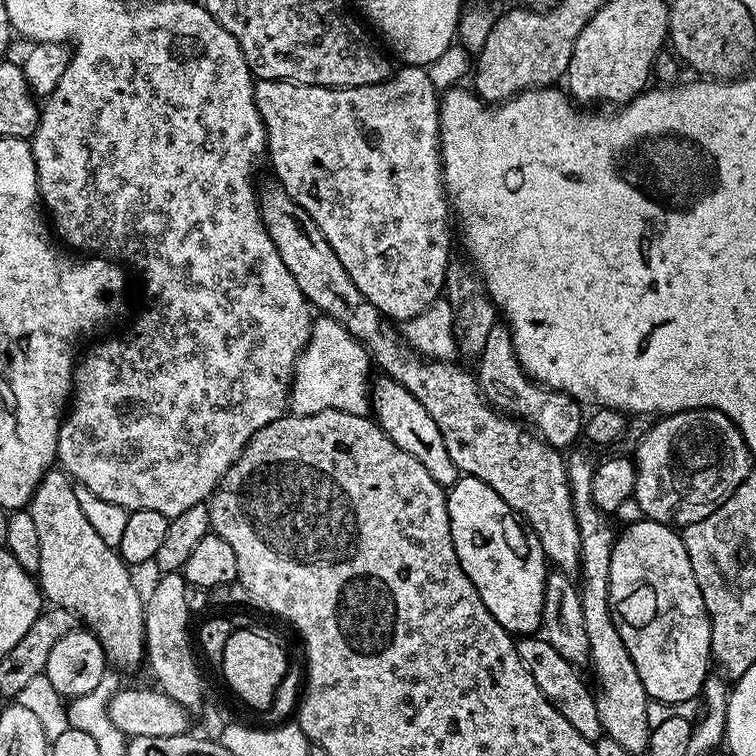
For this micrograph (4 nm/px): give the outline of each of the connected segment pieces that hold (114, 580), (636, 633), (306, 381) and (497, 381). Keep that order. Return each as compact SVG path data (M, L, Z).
M49 470L38 482L32 495L32 503L26 511L34 518L34 527L38 530L38 539L42 549L42 562L38 573L40 591L49 605L65 608L76 615L77 621L86 623L87 631L98 638L104 651L104 659L117 670L136 668L146 660L144 650L144 601L136 584L132 581L129 565L124 563L117 549L106 546L98 530L90 526L84 513L84 507L78 502L76 484L63 470Z
M643 518L627 525L624 533L612 541L612 569L608 583L608 598L612 601L612 617L618 634L642 678L649 700L663 704L681 704L696 700L704 691L712 658L712 619L708 617L705 599L694 578L690 558L686 554L684 537L675 527L657 520Z
M317 315L312 321L308 344L300 351L292 378L292 391L288 394L288 408L293 416L313 416L322 410L342 410L350 414L365 415L370 408L370 355L367 349L330 316Z
M497 322L490 334L486 334L486 346L482 346L477 364L480 365L474 368L474 375L480 384L480 393L496 411L531 426L544 443L557 450L571 449L575 445L572 443L581 439L586 412L580 401L565 392L555 392L552 388L537 384L531 376L524 373L514 354L512 336L503 323Z

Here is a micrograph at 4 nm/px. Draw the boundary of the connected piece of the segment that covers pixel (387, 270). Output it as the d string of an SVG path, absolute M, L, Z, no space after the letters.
M400 66L400 69L393 71L389 79L383 84L375 84L374 86L358 86L357 88L323 88L322 86L314 86L313 84L295 84L289 80L256 80L254 90L254 98L258 106L258 114L264 123L264 135L266 137L266 156L272 159L272 168L276 171L275 179L286 190L286 194L290 194L290 198L294 198L294 202L298 206L302 206L302 210L306 210L306 214L316 223L318 230L322 232L326 240L330 244L334 253L338 254L339 261L346 268L347 274L358 286L358 290L362 292L369 302L377 307L381 315L392 322L403 322L414 318L418 314L422 314L429 308L435 300L441 299L444 290L444 279L446 278L446 270L448 269L448 261L453 255L452 252L452 228L448 225L450 221L450 205L448 203L448 194L444 190L444 174L442 171L442 161L440 158L440 96L436 88L432 85L432 80L428 77L429 69L424 66Z

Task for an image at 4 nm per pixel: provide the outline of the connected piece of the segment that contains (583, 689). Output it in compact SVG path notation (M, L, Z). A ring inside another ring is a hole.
M540 634L521 635L516 640L516 649L518 658L522 658L530 670L538 690L542 690L554 710L558 710L558 714L562 714L562 718L566 718L566 722L570 722L570 726L574 726L582 738L595 742L605 735L593 689L588 689L587 682L580 677L581 669L577 665L562 658L562 654L558 654L558 650L554 650L554 646L550 646L550 642L546 642Z

